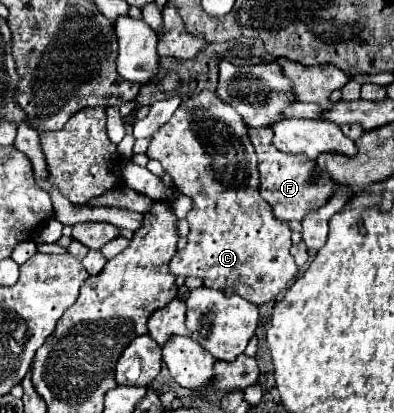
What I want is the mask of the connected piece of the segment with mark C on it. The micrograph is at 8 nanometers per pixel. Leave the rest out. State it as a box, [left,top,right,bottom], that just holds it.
[147,90,297,306]

